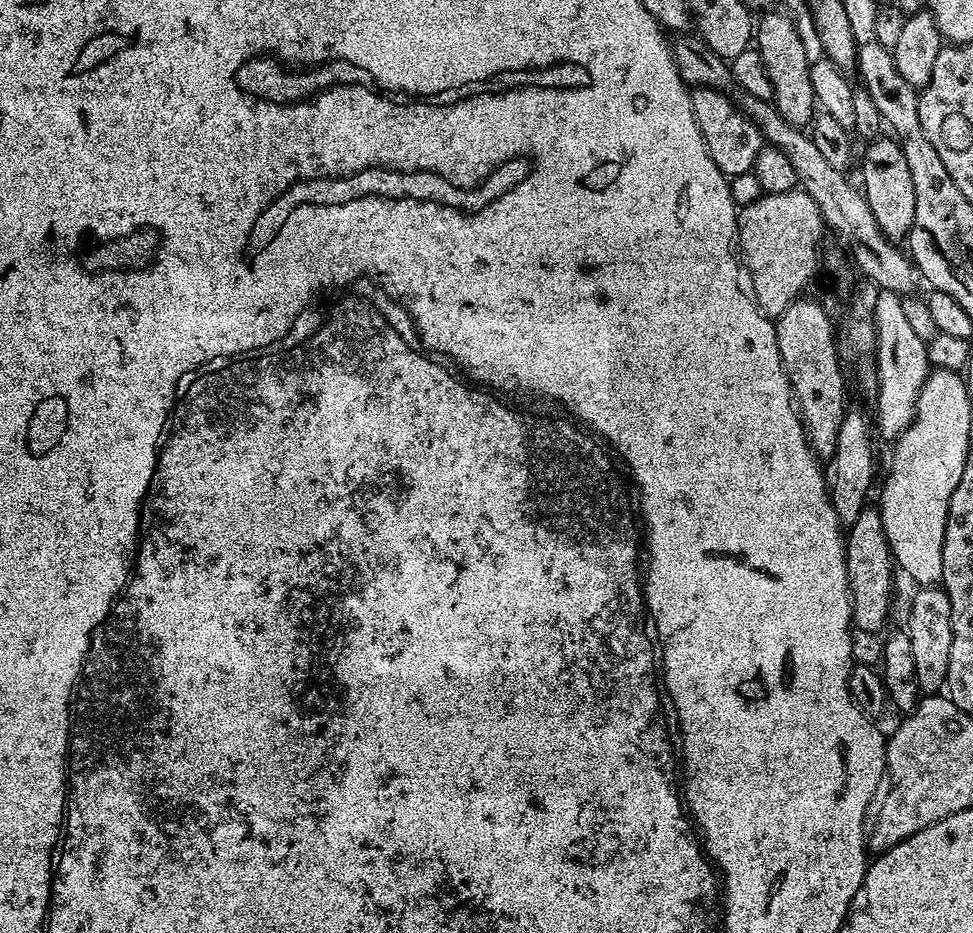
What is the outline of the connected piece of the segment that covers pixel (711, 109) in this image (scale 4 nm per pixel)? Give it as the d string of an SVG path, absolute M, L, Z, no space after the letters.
M692 88L691 93L694 118L714 166L729 178L753 171L758 154L766 144L760 127L740 111L729 93L719 92L717 88Z

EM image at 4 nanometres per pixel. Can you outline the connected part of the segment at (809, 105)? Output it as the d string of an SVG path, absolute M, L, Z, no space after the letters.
M783 10L775 11L766 13L761 20L759 17L754 28L754 47L766 66L772 87L771 101L776 105L778 114L782 114L786 122L808 126L813 123L818 108L814 86L810 82L810 58L806 54L806 46L802 46L802 38L798 38L796 21Z

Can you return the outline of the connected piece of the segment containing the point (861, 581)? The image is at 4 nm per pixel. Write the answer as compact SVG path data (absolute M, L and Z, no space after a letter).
M866 506L862 514L858 514L858 522L854 522L847 529L844 553L848 589L852 595L852 623L867 632L880 632L888 620L888 610L892 606L894 561L884 533L879 507Z

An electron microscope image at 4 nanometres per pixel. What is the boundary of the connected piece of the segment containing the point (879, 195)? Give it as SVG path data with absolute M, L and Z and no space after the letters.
M894 138L887 139L876 139L865 147L868 149L864 152L864 165L860 168L864 175L862 191L879 228L888 240L900 242L907 237L914 222L914 182L910 179L910 166L906 166L906 154L902 146Z

